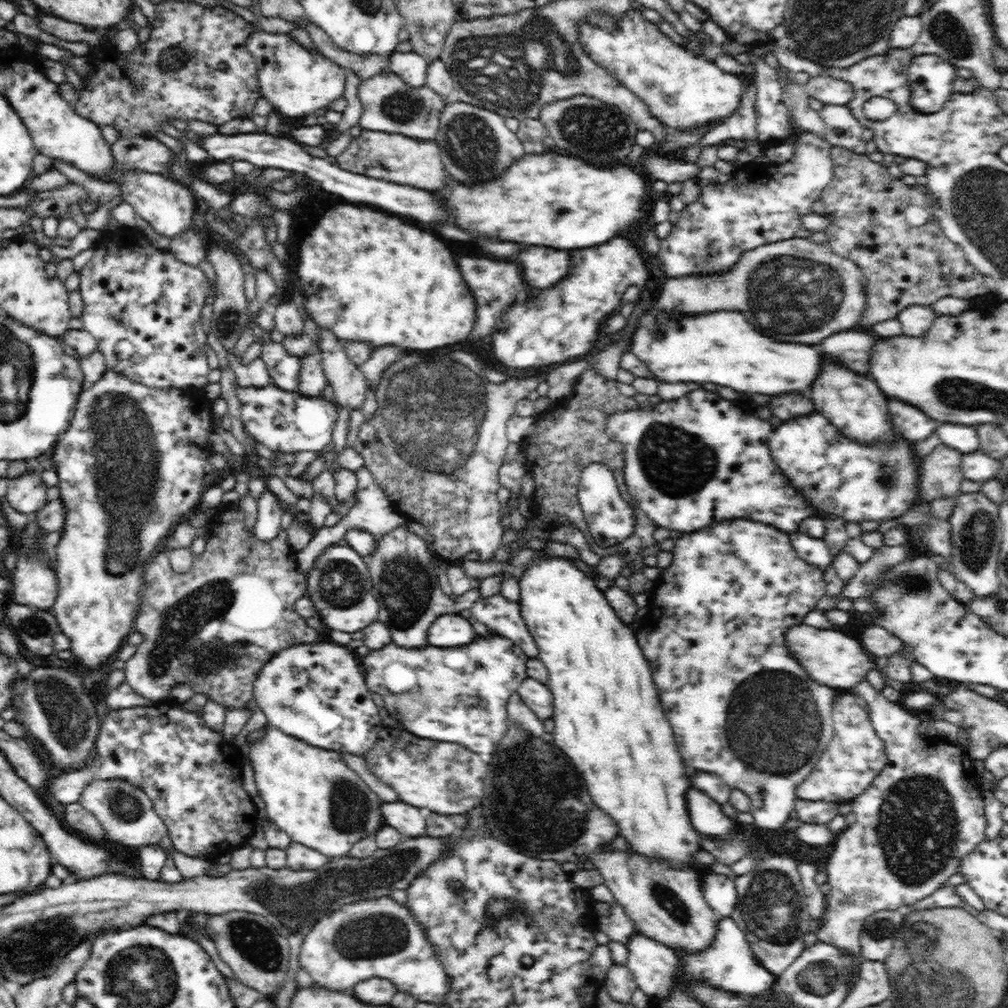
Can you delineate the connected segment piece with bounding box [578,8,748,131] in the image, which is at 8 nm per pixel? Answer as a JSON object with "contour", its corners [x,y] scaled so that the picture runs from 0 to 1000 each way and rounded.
{"contour":[[[628,8],[613,20],[596,12],[583,14],[575,20],[573,33],[579,51],[611,80],[633,94],[645,112],[664,129],[679,130],[714,121],[730,111],[742,87],[732,74],[722,73],[707,60],[669,43],[651,24],[641,20],[636,11]]]}

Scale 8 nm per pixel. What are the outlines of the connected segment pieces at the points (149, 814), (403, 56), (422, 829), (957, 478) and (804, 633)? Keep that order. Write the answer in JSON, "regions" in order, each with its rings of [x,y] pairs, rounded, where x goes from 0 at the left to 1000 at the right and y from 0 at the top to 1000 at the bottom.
{"regions":[[[[91,774],[79,788],[78,798],[95,810],[103,822],[106,833],[125,840],[138,840],[158,835],[167,829],[167,820],[154,806],[147,789],[132,778],[123,774]]],[[[391,51],[385,61],[384,69],[397,75],[403,82],[411,84],[411,86],[423,83],[426,63],[418,54],[411,51]]],[[[401,795],[381,797],[378,802],[378,810],[383,812],[383,817],[395,822],[400,828],[416,830],[423,828],[423,813],[417,803],[404,798]]],[[[935,439],[915,455],[913,491],[917,496],[929,496],[933,493],[950,492],[955,474],[953,468],[953,451],[950,445]]],[[[800,619],[787,621],[780,625],[780,636],[784,650],[790,652],[800,667],[804,667],[807,675],[813,679],[823,679],[823,683],[847,683],[859,669],[869,663],[865,651],[855,643],[853,635],[829,627],[829,625],[808,623]]]]}

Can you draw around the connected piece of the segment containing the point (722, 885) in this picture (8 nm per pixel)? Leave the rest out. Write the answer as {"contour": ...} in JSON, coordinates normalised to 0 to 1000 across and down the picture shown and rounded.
{"contour":[[[703,866],[695,872],[695,882],[699,894],[712,911],[724,910],[731,895],[729,874],[722,869]]]}

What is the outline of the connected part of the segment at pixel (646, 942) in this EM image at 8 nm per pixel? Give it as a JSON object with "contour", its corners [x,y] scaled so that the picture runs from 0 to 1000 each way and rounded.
{"contour":[[[637,925],[624,929],[620,937],[622,959],[643,989],[660,987],[672,965],[672,948],[666,940]]]}

